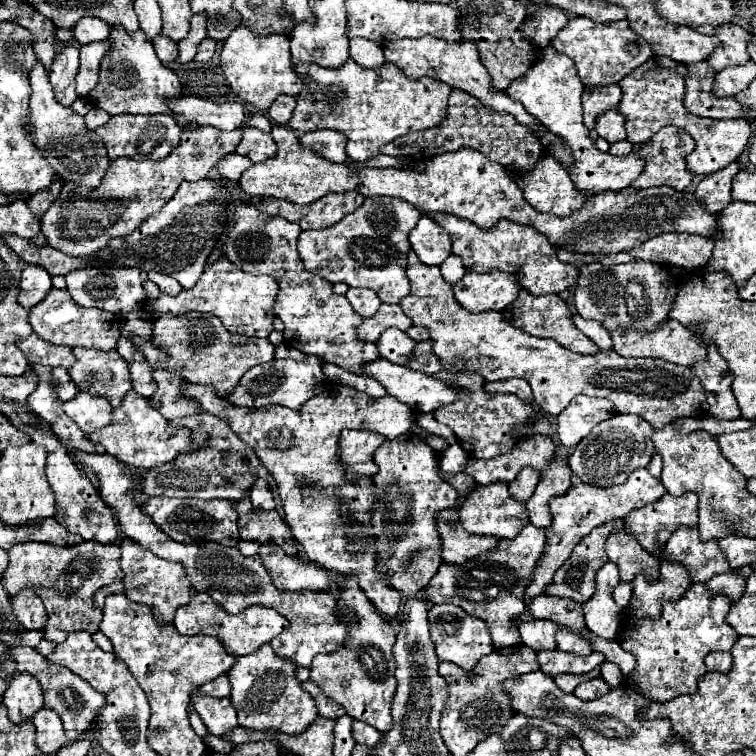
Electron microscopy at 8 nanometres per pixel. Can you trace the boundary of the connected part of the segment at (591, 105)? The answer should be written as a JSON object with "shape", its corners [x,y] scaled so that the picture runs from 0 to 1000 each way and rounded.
{"shape":[[[807,111],[807,114],[783,114],[783,116],[772,116],[770,124],[770,135],[772,135],[772,167],[778,172],[786,172],[788,156],[804,146],[804,143],[815,143],[817,135],[823,130],[820,114],[817,111]]]}

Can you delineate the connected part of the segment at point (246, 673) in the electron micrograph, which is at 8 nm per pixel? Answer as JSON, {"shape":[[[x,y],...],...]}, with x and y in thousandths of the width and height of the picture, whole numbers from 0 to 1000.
{"shape":[[[357,852],[344,854],[339,865],[317,868],[302,889],[307,905],[307,934],[312,937],[312,947],[317,963],[325,966],[362,966],[370,971],[399,971],[421,947],[418,931],[410,918],[397,910],[392,899],[392,878],[368,870]]]}

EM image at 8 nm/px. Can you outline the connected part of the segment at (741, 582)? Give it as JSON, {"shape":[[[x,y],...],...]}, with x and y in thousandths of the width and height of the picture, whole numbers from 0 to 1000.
{"shape":[[[963,754],[958,759],[947,759],[934,772],[944,788],[960,788],[968,796],[976,796],[987,780],[987,765],[981,759],[974,759],[971,754]]]}

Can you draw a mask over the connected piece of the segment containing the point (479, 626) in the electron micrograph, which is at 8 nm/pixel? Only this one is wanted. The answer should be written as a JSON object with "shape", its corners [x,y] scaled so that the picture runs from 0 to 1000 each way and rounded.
{"shape":[[[574,799],[566,807],[566,820],[569,820],[569,844],[577,854],[577,865],[582,873],[601,876],[603,881],[614,886],[624,886],[632,873],[648,862],[653,862],[646,828],[640,828],[638,820],[624,817],[614,807],[606,807],[606,802],[598,799]]]}

